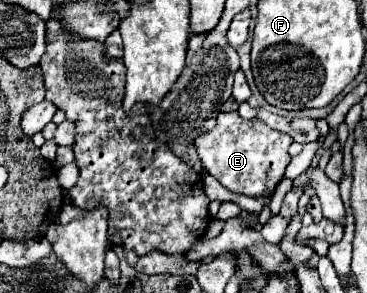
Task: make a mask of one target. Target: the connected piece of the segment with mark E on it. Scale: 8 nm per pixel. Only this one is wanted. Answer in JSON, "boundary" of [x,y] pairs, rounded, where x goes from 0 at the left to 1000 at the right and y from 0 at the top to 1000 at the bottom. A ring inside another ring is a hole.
{"boundary":[[[599,382],[589,403],[589,430],[529,478],[540,539],[550,546],[561,587],[627,655],[670,669],[714,669],[719,648],[741,648],[747,635],[757,635],[790,553],[790,491],[796,471],[785,457],[730,437],[703,403],[665,410],[649,382]]]}

